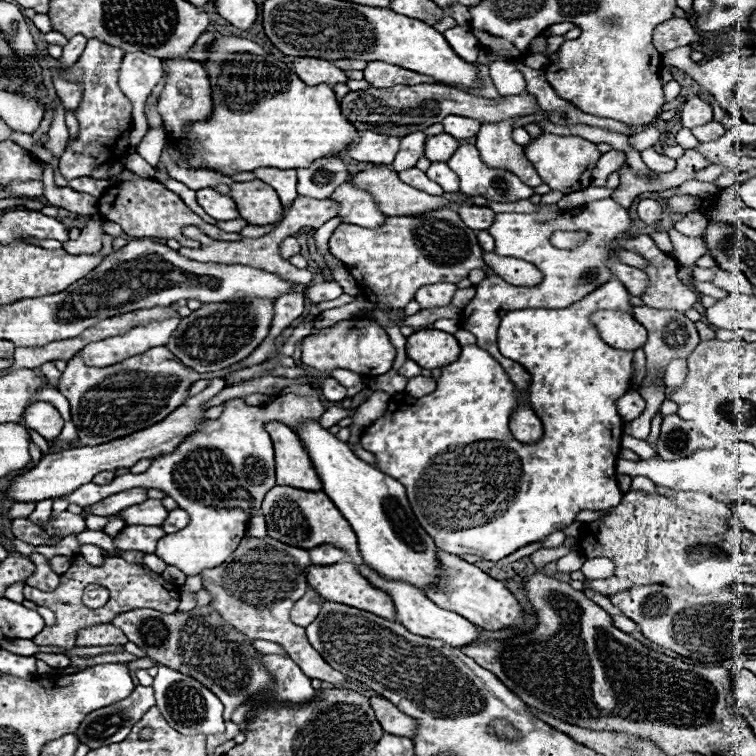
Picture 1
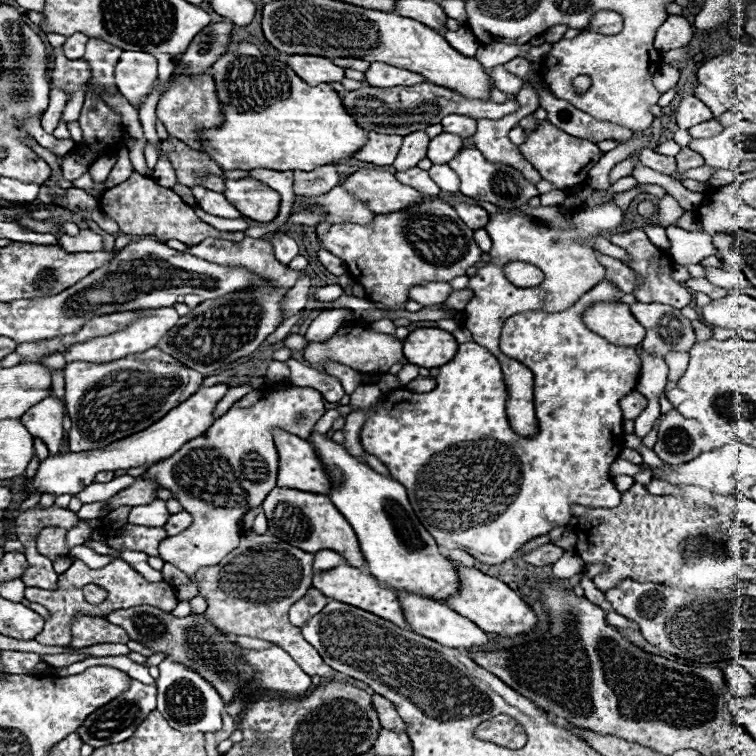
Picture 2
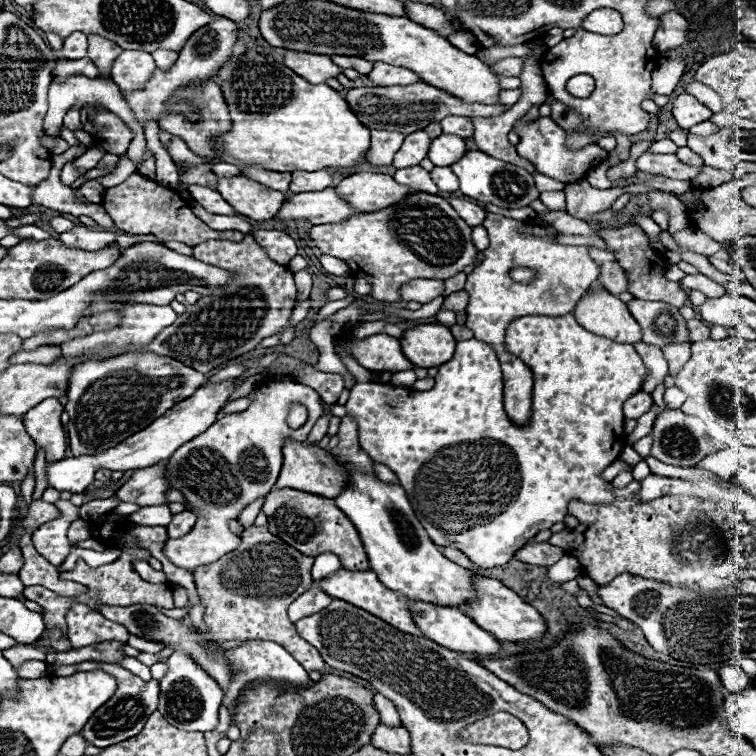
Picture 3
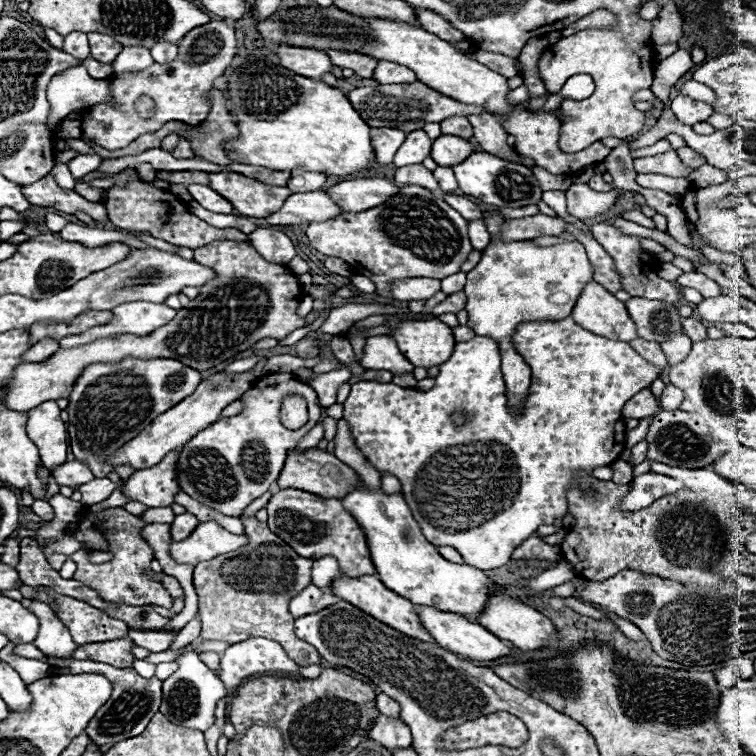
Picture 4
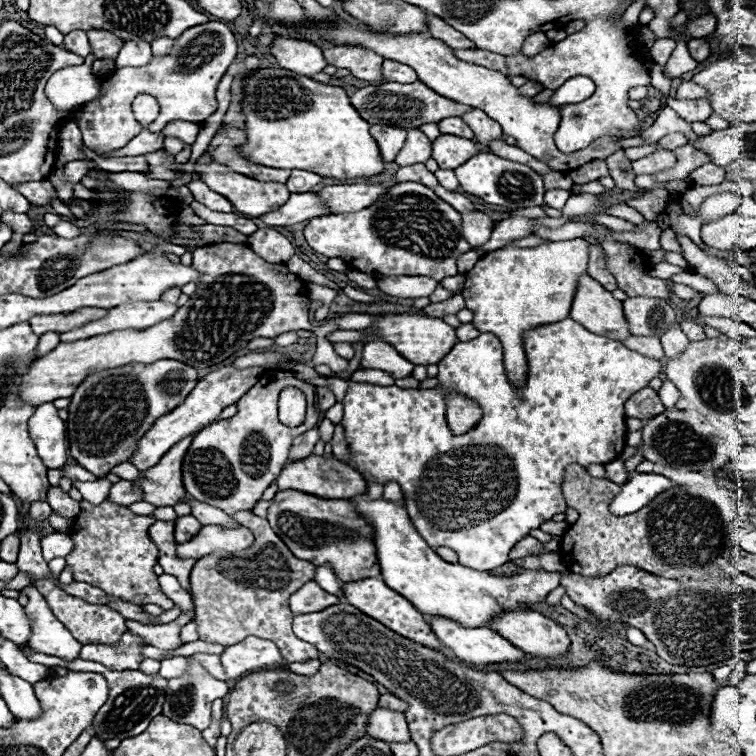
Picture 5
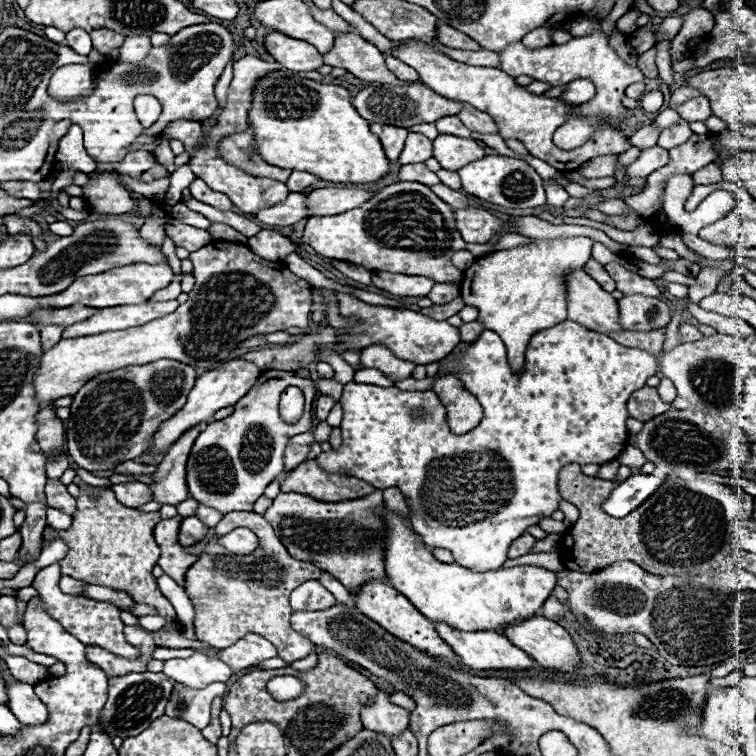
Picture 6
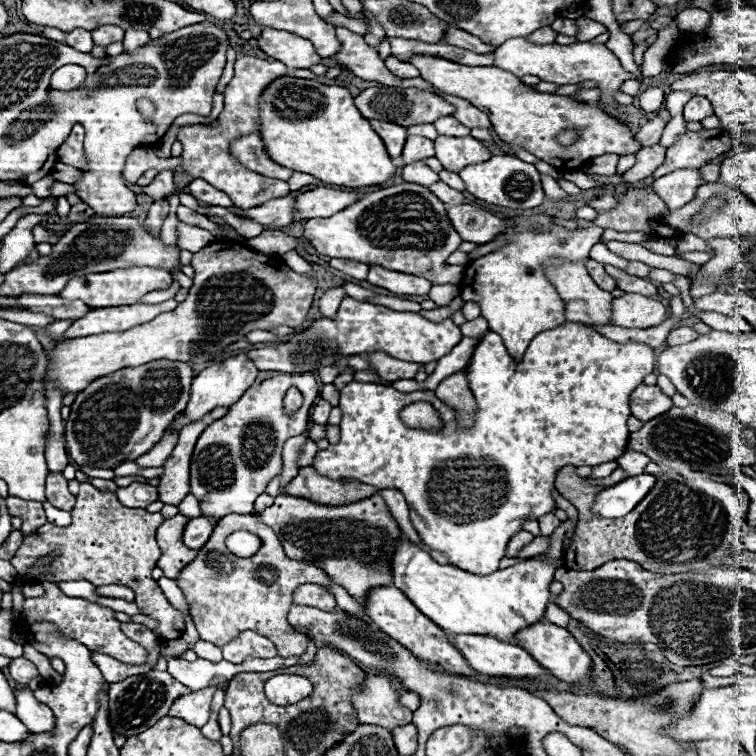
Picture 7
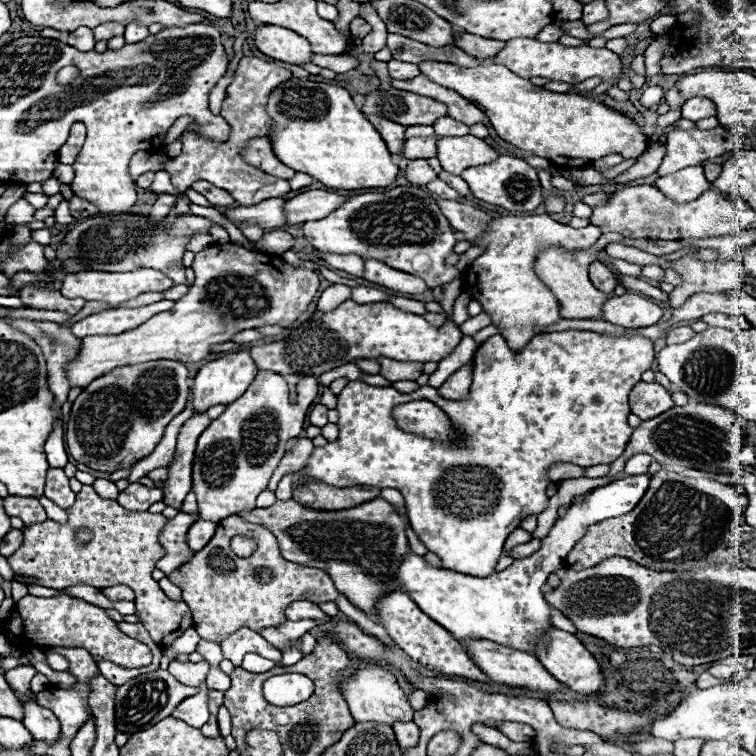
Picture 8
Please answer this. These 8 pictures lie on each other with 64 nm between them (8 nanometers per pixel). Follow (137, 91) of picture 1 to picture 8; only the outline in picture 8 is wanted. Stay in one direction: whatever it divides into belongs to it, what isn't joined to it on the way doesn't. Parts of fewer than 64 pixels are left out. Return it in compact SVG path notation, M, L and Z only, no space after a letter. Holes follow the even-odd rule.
M128 24L124 38L126 38L128 44L132 44L132 42L140 42L140 40L148 38L148 34L150 34L148 26L142 26L142 24Z

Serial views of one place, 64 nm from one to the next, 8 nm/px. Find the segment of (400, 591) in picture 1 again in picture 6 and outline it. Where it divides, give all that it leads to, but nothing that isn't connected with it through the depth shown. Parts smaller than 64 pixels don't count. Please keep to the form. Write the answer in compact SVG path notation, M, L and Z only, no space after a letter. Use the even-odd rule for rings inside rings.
M436 622L436 632L446 640L448 646L452 646L452 650L472 670L534 670L538 668L538 664L524 650L516 648L506 636L498 632L460 632L438 622Z

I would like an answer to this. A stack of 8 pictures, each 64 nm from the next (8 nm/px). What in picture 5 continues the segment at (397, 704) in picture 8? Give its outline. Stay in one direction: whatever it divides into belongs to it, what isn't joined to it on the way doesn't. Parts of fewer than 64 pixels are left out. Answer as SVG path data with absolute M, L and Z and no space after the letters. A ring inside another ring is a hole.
M376 706L370 712L366 732L370 736L376 736L378 740L388 742L388 744L408 742L408 738L410 738L404 712L390 712L388 708L380 708L380 706Z

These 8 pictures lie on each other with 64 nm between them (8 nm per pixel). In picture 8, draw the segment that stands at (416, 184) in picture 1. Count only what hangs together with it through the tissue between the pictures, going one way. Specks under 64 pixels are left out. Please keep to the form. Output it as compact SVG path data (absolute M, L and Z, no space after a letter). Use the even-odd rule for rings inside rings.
M414 160L408 164L406 168L406 178L412 182L412 184L428 184L430 180L436 178L436 172L430 168L430 164L426 160Z

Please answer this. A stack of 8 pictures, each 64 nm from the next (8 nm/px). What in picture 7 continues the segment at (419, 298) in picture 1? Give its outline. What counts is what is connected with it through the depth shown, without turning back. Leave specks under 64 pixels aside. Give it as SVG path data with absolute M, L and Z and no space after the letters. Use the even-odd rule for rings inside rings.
M370 264L368 282L382 286L382 288L398 294L398 296L402 296L402 294L420 296L420 294L428 294L432 288L432 284L426 278L402 274L402 272L392 272L388 268L380 268L378 264Z

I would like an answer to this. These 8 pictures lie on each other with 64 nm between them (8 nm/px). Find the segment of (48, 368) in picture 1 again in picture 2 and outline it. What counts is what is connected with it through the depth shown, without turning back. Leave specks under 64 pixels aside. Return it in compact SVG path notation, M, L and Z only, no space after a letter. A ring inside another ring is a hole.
M52 370L52 393L60 398L65 395L64 377L62 370Z

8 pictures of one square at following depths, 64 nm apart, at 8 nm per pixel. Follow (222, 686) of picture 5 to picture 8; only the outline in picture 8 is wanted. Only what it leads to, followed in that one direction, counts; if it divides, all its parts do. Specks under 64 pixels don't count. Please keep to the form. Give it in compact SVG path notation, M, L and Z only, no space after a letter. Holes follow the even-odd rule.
M205 682L201 683L200 692L182 700L176 710L172 712L174 718L178 720L184 720L186 724L192 724L194 728L202 728L202 724L208 722L208 688Z

